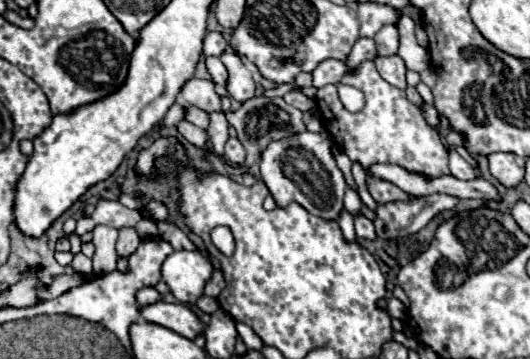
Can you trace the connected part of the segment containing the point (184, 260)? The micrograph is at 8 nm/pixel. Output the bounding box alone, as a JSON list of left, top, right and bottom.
[162,250,212,304]

